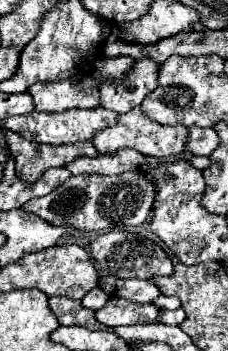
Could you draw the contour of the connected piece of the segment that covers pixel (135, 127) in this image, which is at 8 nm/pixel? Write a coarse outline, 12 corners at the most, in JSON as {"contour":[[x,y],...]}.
{"contour":[[136,106],[100,130],[100,154],[134,148],[152,158],[186,152],[188,128],[152,122]]}

